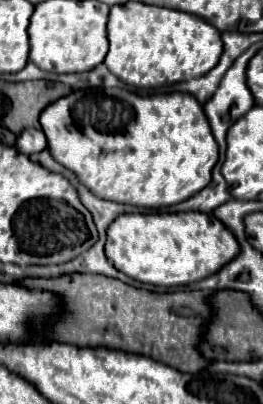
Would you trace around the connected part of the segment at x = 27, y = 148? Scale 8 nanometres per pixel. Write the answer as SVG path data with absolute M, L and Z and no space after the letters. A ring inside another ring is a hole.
M25 129L17 139L17 149L25 155L41 153L47 149L47 137L39 129Z

